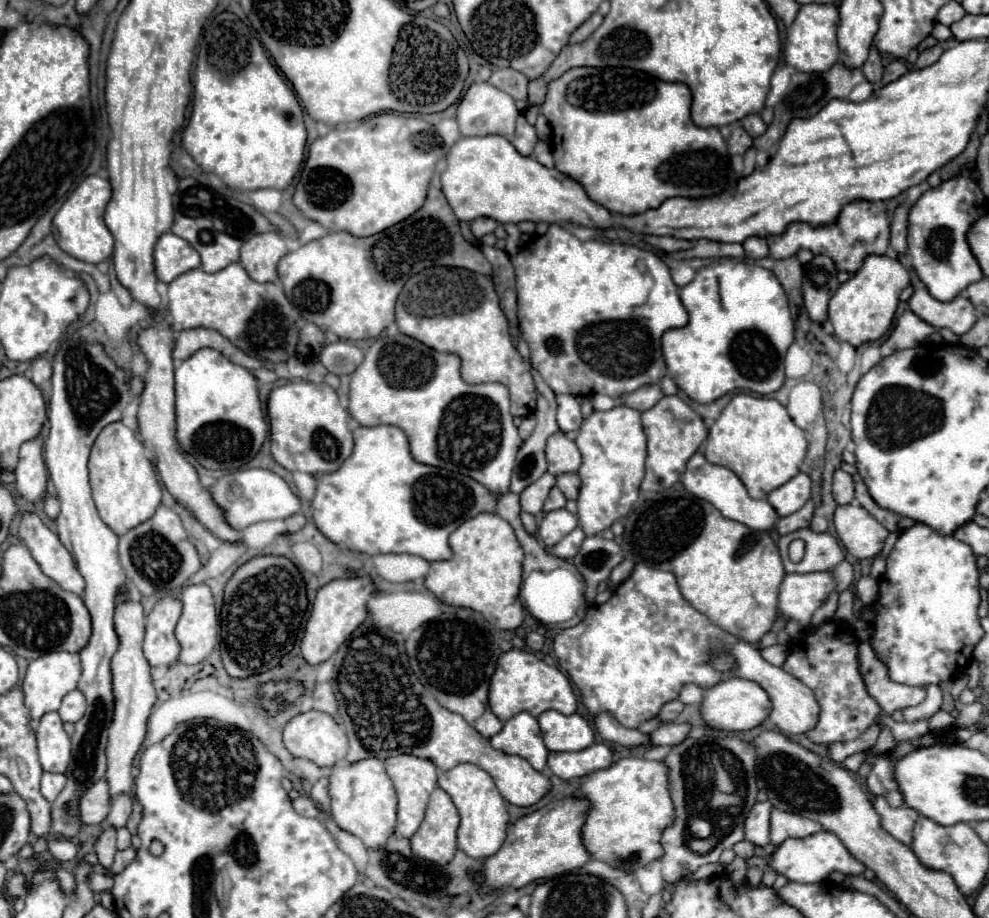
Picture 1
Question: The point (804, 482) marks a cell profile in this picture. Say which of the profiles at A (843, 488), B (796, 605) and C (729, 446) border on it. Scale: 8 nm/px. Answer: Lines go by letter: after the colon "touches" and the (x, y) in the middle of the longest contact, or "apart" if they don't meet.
A: apart
B: apart
C: touches (780, 485)

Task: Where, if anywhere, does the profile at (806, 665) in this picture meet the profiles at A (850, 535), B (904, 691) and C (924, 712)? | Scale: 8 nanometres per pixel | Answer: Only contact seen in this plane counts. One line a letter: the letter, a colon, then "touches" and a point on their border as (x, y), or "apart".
A: apart
B: touches (866, 686)
C: touches (913, 721)

